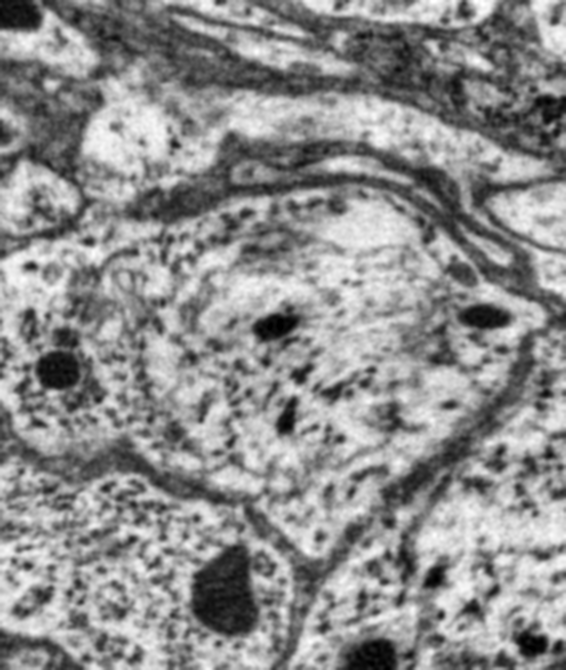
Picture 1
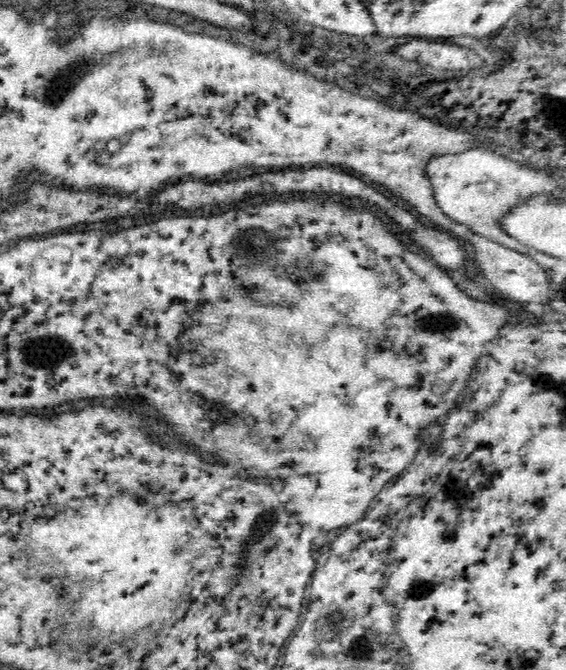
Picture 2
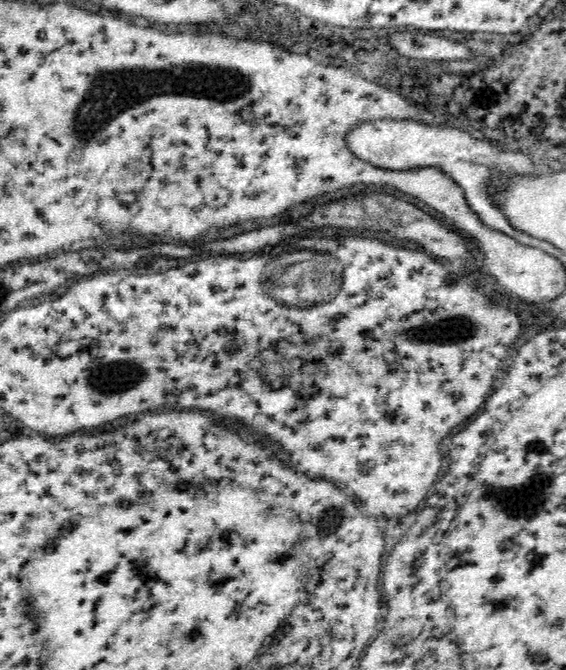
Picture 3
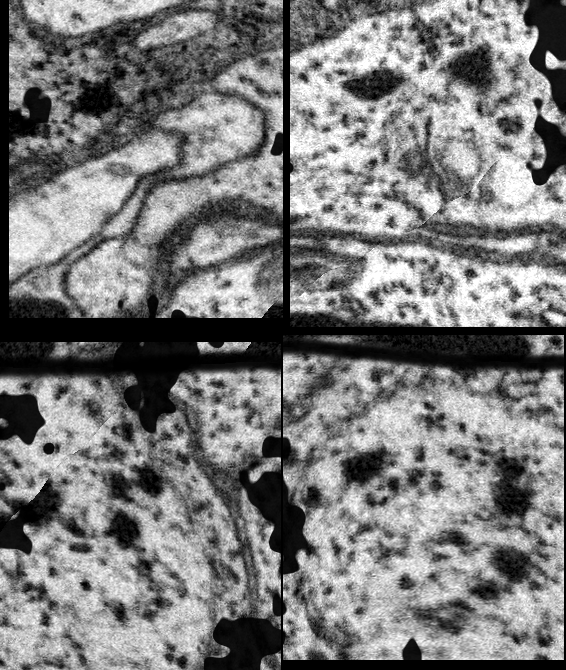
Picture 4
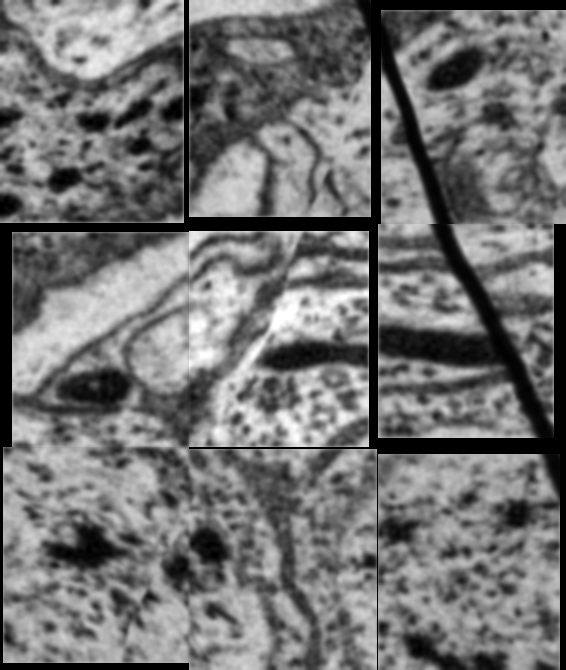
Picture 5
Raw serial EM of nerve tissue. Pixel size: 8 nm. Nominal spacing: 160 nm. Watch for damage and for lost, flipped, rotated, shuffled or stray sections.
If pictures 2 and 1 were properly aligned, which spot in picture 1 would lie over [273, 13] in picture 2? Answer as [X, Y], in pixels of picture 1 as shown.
[275, 15]

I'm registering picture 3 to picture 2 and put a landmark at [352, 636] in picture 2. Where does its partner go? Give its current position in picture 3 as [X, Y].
[424, 641]

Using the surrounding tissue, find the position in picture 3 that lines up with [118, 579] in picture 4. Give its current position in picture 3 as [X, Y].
[523, 580]

